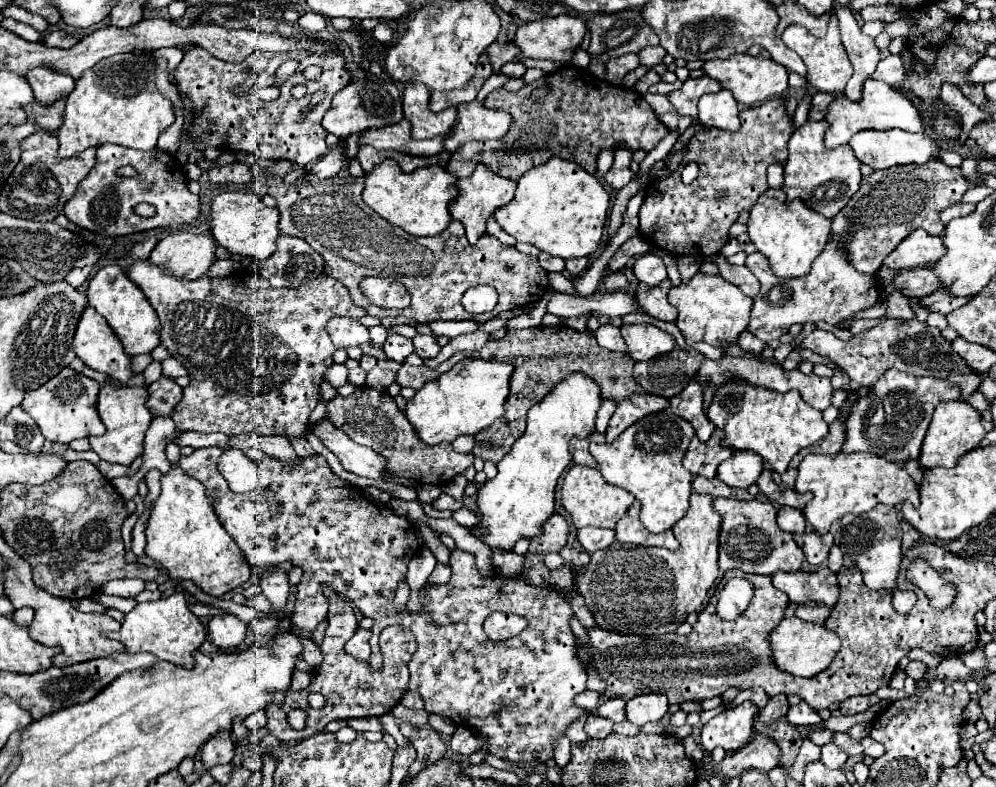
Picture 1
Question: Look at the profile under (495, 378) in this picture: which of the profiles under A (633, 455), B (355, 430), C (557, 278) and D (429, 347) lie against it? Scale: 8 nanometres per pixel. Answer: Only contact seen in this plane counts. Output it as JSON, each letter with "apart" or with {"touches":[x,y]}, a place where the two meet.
{"A":"apart","B":{"touches":[417,434]},"C":"apart","D":"apart"}

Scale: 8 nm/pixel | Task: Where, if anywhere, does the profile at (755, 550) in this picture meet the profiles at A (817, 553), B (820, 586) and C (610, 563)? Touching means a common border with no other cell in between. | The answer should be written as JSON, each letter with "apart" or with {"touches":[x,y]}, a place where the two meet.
{"A":{"touches":[799,546]},"B":{"touches":[785,571]},"C":{"touches":[718,535]}}

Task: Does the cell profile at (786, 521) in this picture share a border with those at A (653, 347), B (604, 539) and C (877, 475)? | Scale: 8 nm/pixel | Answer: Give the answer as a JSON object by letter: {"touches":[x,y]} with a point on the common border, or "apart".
{"A":"apart","B":"apart","C":{"touches":[805,518]}}

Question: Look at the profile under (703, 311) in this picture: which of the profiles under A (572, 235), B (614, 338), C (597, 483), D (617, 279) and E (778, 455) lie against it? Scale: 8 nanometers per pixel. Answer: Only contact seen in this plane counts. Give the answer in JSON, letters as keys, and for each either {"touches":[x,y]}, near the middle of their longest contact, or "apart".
{"A":"apart","B":"apart","C":"apart","D":"apart","E":"apart"}

